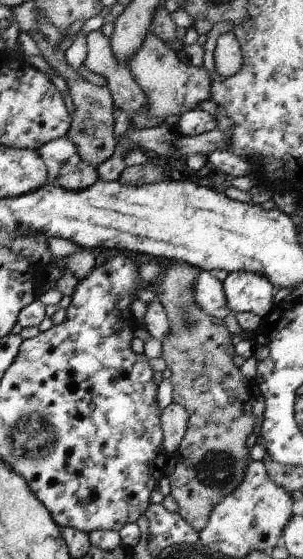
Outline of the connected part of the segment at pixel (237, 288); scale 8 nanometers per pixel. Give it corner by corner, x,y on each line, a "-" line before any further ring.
231,271
222,282
230,309
237,313
254,312
263,317
272,307
274,286
267,277
249,271

